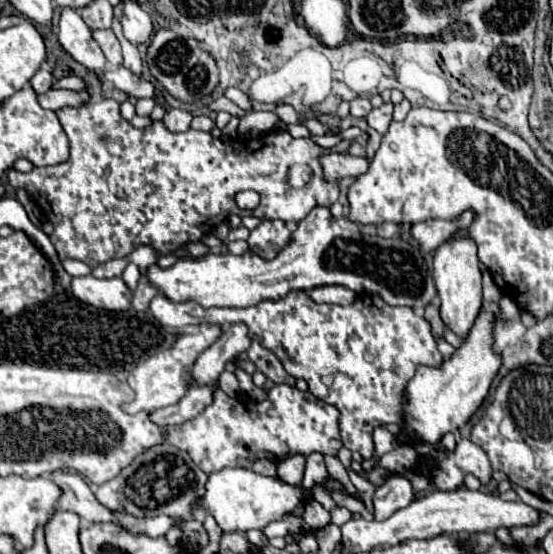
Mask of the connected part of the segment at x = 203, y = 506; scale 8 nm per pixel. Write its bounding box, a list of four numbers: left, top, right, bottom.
[194,452,328,532]

